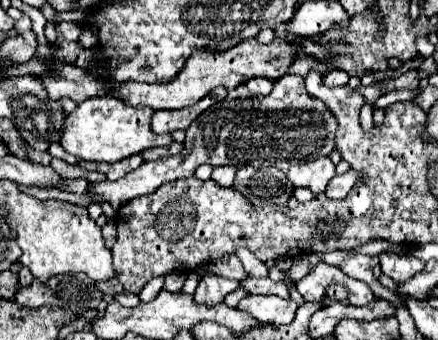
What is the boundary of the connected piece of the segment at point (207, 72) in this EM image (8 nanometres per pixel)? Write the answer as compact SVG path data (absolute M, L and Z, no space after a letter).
M250 39L250 41L238 43L236 47L232 47L232 49L228 49L228 51L222 51L222 53L220 53L220 51L212 53L212 51L208 51L208 49L198 49L198 51L194 51L194 53L190 55L190 59L186 61L186 67L176 75L176 79L170 81L170 83L164 83L164 85L112 83L112 81L108 81L108 83L114 87L114 97L126 101L128 105L148 105L148 107L152 107L154 111L158 111L158 109L182 109L182 107L190 107L190 105L198 103L202 97L206 97L212 89L216 89L216 87L220 87L220 85L224 85L226 89L234 89L234 87L238 87L240 83L244 83L244 81L248 81L248 79L252 79L252 77L268 77L268 79L276 81L276 79L280 79L282 75L288 73L288 69L290 69L290 65L294 63L296 55L298 55L298 49L294 49L294 43L288 41L288 39L274 39L274 41L268 43L268 45L260 43L258 39Z

